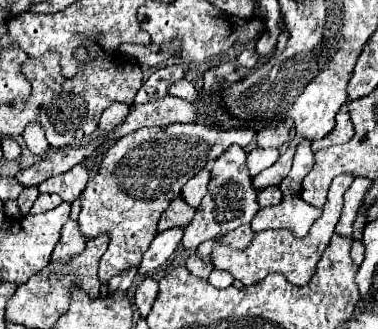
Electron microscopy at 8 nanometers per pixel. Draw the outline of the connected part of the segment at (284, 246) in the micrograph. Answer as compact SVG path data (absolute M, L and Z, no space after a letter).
M342 173L332 181L330 191L328 191L328 201L322 209L322 215L314 221L314 225L306 237L298 239L288 229L268 229L268 231L256 233L254 241L242 251L230 249L226 245L216 245L214 259L212 259L214 267L232 273L232 277L242 281L244 285L254 285L270 273L282 273L292 285L306 285L314 275L314 269L316 269L316 263L318 263L322 251L326 249L326 245L330 243L330 237L334 235L334 229L340 221L342 205L344 205L344 193L352 185L352 181L354 181L354 173Z

